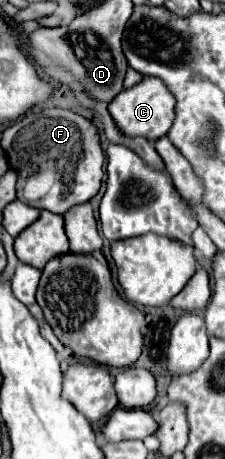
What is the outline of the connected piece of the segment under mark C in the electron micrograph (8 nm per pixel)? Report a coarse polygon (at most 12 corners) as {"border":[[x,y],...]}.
{"border":[[158,78],[122,90],[108,110],[122,134],[156,142],[176,118]]}

